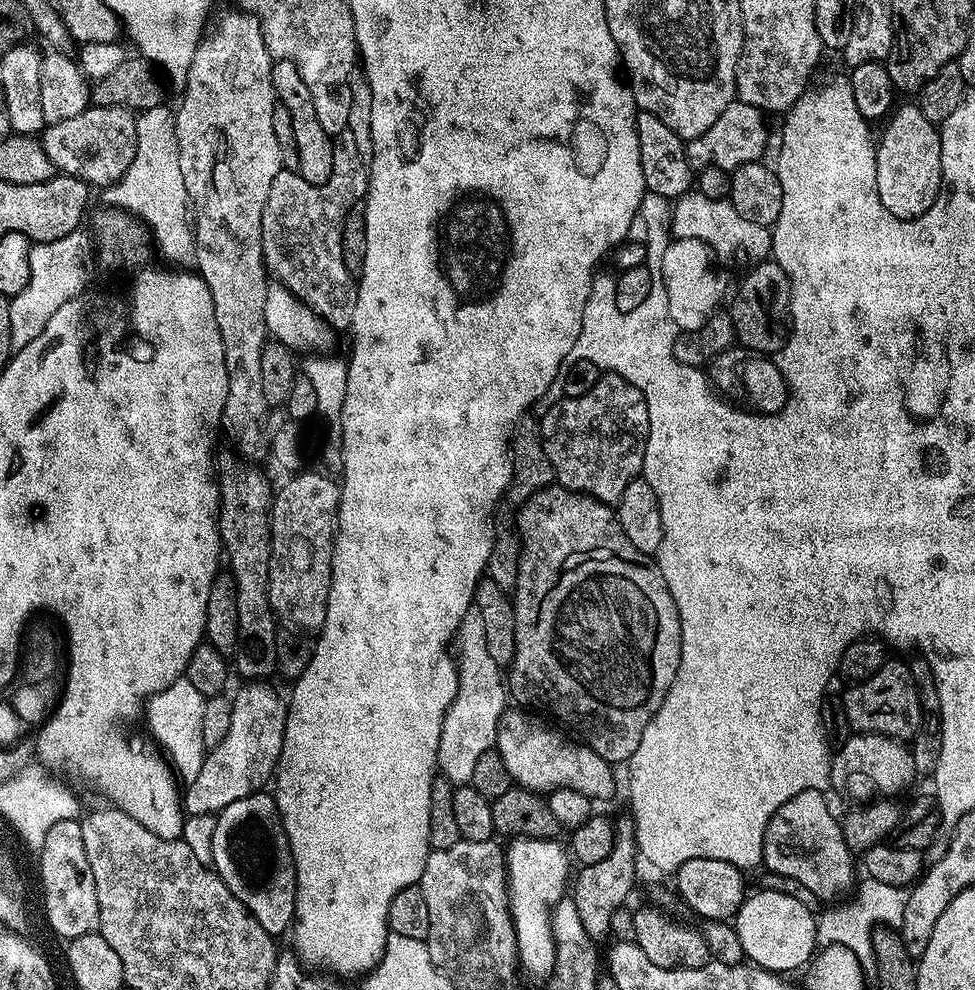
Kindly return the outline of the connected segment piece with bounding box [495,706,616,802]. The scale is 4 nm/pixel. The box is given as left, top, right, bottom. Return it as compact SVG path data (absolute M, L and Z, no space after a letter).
M512 706L505 711L498 726L495 751L506 762L513 781L521 788L541 794L553 792L555 788L569 788L586 794L593 802L610 799L616 792L613 765L589 744L577 742L571 735L563 736L531 715L535 716L531 711Z

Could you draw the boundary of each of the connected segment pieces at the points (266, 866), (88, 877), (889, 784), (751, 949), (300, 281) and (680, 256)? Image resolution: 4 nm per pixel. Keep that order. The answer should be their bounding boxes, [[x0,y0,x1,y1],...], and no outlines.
[[211,791,296,938],[38,819,100,941],[832,732,918,802],[733,890,817,974],[261,131,368,330],[658,238,722,332]]

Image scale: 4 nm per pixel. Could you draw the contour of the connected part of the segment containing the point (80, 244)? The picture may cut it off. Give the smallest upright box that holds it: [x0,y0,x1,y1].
[10,230,90,349]

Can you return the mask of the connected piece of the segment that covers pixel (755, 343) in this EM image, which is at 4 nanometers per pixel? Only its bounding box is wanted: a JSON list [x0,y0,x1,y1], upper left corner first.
[730,258,790,354]

